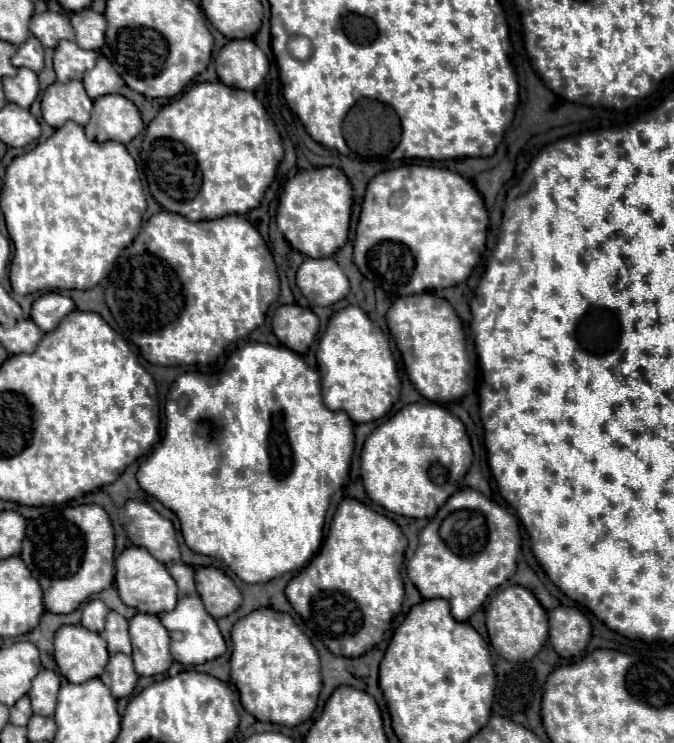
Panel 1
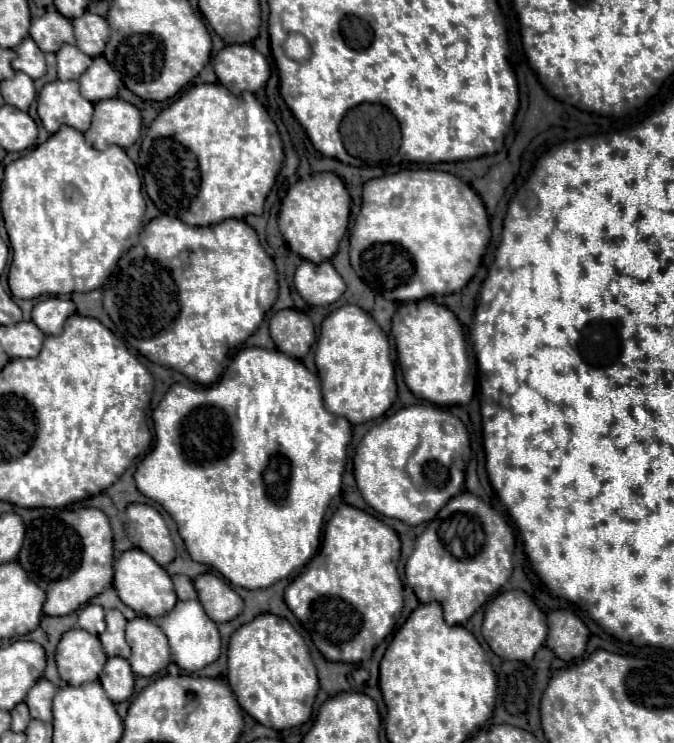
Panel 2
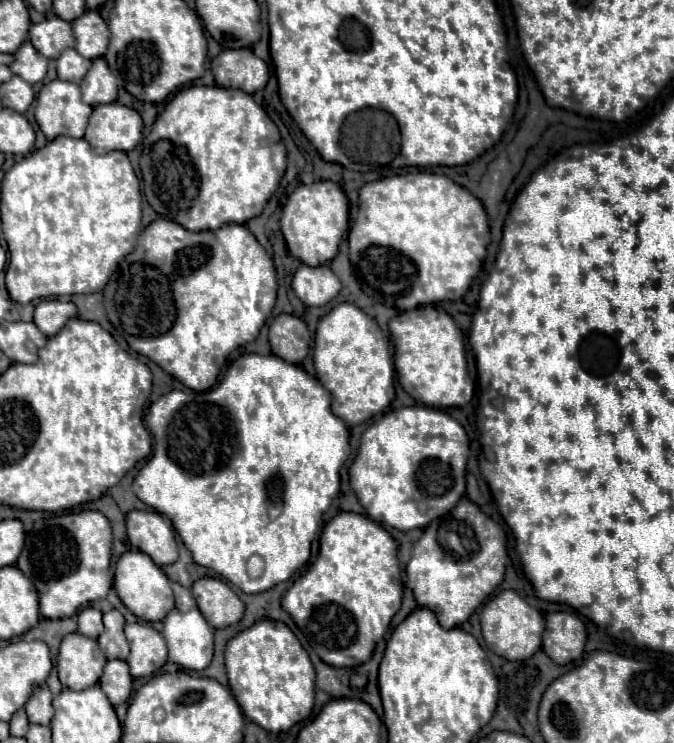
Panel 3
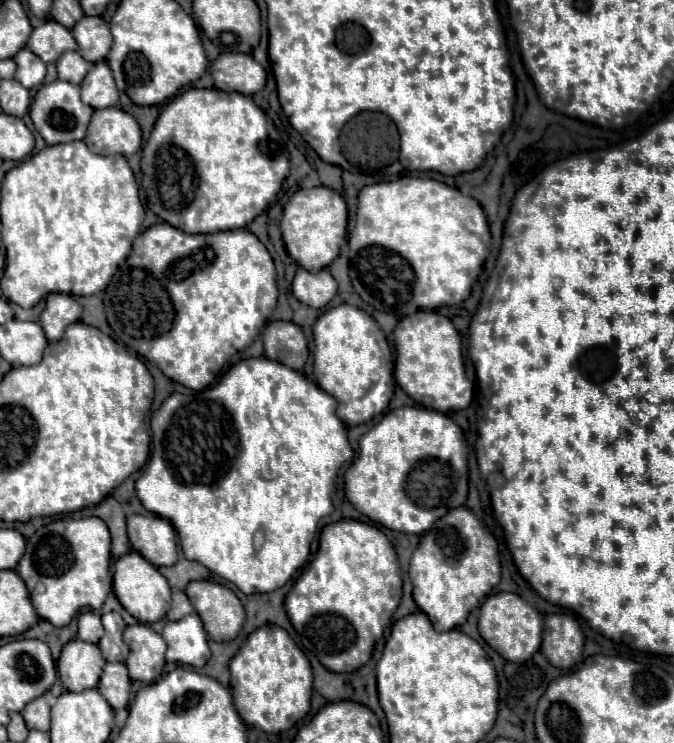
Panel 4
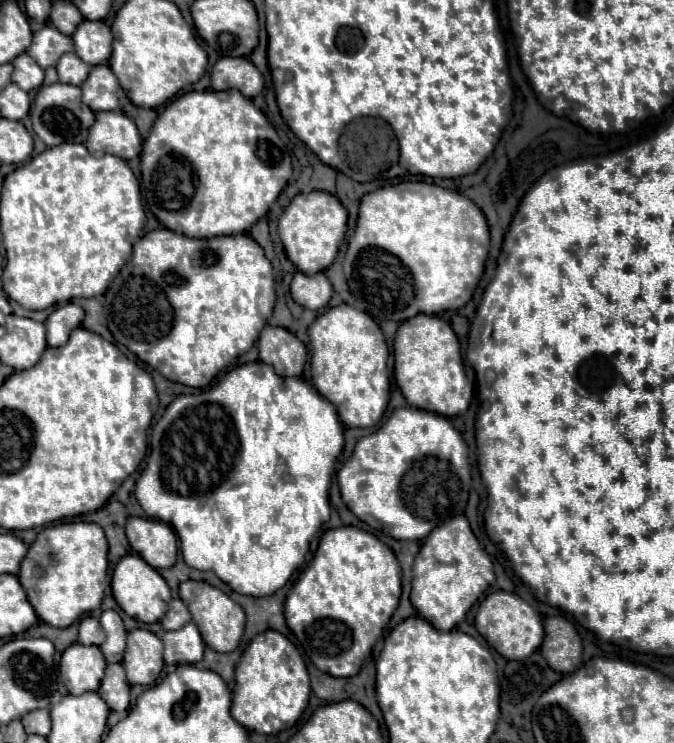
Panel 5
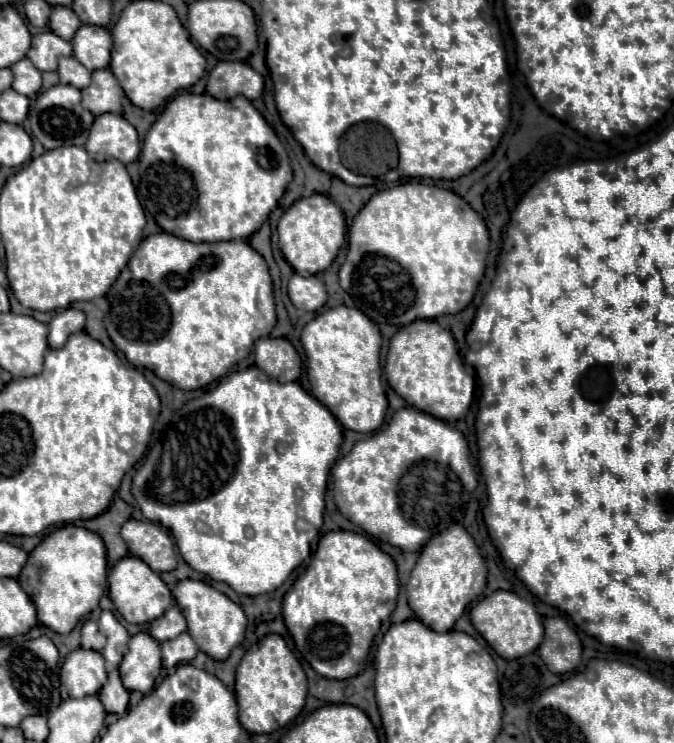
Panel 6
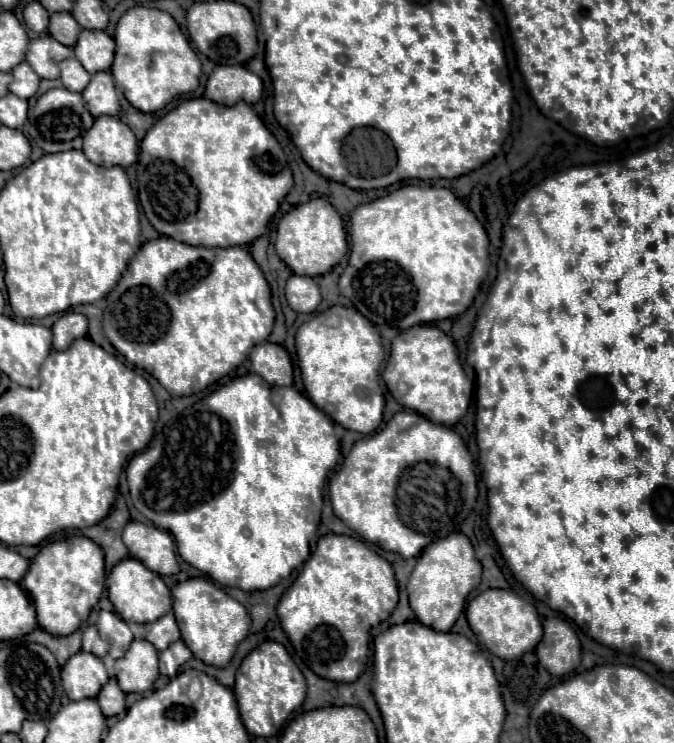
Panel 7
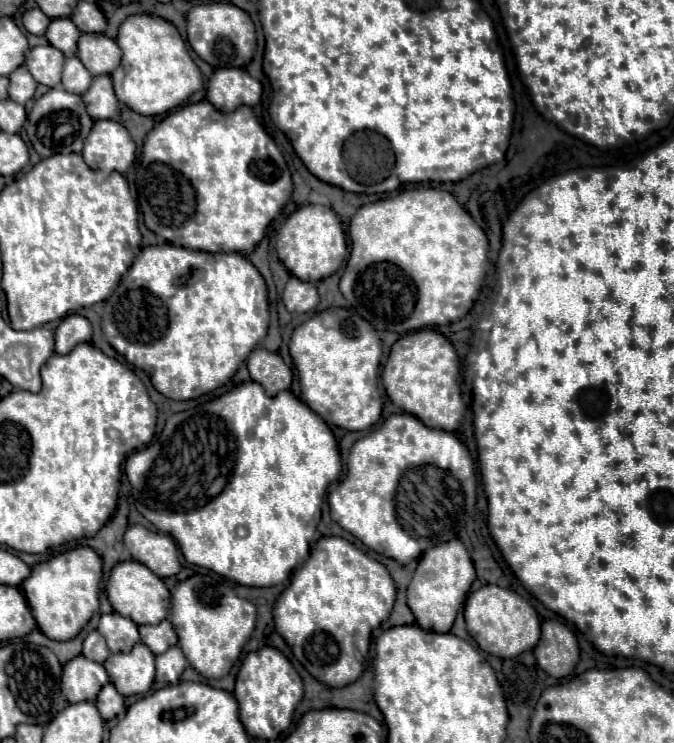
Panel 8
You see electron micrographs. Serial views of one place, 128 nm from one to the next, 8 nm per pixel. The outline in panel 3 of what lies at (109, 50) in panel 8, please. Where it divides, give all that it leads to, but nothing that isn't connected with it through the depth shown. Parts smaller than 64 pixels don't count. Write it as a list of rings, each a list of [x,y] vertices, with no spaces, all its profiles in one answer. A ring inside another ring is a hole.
[[[88,10],[84,16],[72,22],[72,30],[76,38],[76,52],[80,52],[88,60],[104,56],[110,42],[110,32],[108,24],[98,12]]]

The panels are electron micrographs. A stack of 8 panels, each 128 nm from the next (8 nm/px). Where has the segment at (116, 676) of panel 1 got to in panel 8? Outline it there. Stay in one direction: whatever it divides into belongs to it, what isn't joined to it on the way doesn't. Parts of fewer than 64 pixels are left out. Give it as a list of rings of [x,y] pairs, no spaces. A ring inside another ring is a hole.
[[[106,684],[100,690],[100,696],[96,698],[96,708],[100,710],[104,720],[114,720],[124,712],[124,698],[118,694],[118,690],[112,684]]]

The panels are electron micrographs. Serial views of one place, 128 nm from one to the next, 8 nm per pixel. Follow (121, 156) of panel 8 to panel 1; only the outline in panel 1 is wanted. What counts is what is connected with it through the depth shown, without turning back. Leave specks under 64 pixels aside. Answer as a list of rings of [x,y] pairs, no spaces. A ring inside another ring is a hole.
[[[108,94],[108,96],[102,96],[98,100],[94,100],[94,110],[92,110],[92,118],[86,126],[86,136],[90,140],[96,140],[96,142],[108,142],[108,140],[114,140],[114,142],[122,142],[122,144],[128,144],[132,138],[136,138],[140,132],[144,130],[144,124],[142,124],[142,118],[140,118],[140,112],[138,108],[124,96],[120,94]]]

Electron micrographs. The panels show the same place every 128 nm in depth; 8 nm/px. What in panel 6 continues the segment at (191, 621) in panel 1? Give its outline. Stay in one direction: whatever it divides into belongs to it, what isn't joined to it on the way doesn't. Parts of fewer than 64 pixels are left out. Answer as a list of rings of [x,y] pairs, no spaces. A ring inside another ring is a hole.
[[[184,632],[162,644],[162,666],[174,668],[182,662],[190,662],[196,656],[196,652],[198,652],[196,642],[192,640],[192,636],[188,632]]]

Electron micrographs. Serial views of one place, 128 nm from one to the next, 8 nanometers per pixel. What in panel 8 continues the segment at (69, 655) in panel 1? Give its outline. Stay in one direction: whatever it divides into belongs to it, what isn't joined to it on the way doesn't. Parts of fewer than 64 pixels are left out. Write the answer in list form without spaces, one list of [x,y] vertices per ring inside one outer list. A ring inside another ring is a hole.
[[[76,656],[74,660],[70,660],[62,672],[62,692],[70,704],[96,700],[100,688],[108,682],[110,678],[106,668],[84,656]]]

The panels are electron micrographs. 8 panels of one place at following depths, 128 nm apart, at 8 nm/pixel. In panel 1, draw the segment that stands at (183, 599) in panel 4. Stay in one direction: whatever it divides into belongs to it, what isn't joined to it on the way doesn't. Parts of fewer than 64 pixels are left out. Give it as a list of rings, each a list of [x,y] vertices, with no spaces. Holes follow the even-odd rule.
[[[176,562],[168,570],[170,570],[172,578],[176,580],[180,594],[194,594],[196,592],[196,588],[194,588],[194,570],[190,566]]]

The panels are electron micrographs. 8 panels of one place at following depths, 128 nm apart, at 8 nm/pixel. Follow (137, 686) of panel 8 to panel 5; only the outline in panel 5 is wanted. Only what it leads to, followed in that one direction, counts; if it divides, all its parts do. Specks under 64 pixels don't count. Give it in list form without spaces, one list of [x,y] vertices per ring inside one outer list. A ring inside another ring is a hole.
[[[142,628],[128,632],[122,666],[126,670],[128,684],[152,686],[158,680],[164,666],[160,638],[150,630],[142,630]]]

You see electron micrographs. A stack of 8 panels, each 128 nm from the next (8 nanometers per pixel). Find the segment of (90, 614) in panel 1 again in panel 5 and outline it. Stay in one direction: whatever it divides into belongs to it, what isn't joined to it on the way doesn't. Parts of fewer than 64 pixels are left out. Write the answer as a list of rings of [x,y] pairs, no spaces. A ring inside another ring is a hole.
[[[84,618],[80,622],[80,636],[78,636],[80,644],[88,644],[88,646],[100,646],[104,642],[104,632],[98,624],[96,618]]]

